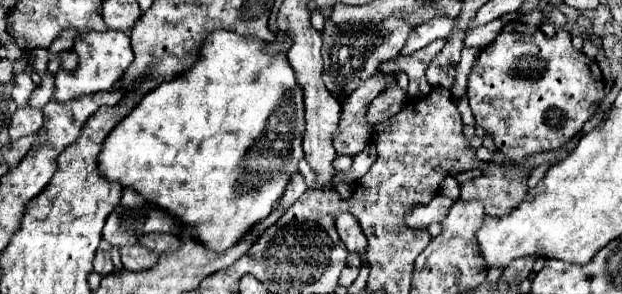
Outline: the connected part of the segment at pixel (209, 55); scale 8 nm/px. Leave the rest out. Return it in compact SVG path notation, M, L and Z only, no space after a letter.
M216 30L216 32L208 34L208 38L202 44L200 56L192 64L192 68L186 70L184 74L180 74L178 78L168 80L168 82L160 84L158 88L154 88L152 92L148 92L136 104L136 108L112 130L112 134L104 142L104 148L98 154L98 164L100 164L100 174L102 176L106 176L108 180L120 182L124 188L136 190L138 194L142 194L144 198L152 200L160 208L164 208L164 210L172 212L174 216L178 216L184 226L194 226L196 228L194 236L204 246L208 246L210 250L216 250L216 252L222 252L228 246L232 246L234 242L238 242L238 238L242 238L242 234L246 234L254 224L262 222L274 210L274 204L280 200L286 184L298 172L300 158L304 158L304 152L302 152L304 90L296 82L294 70L286 60L286 52L270 54L268 46L270 46L268 42L252 40L248 36L242 36L242 34L236 34L236 32L226 32L226 30Z

